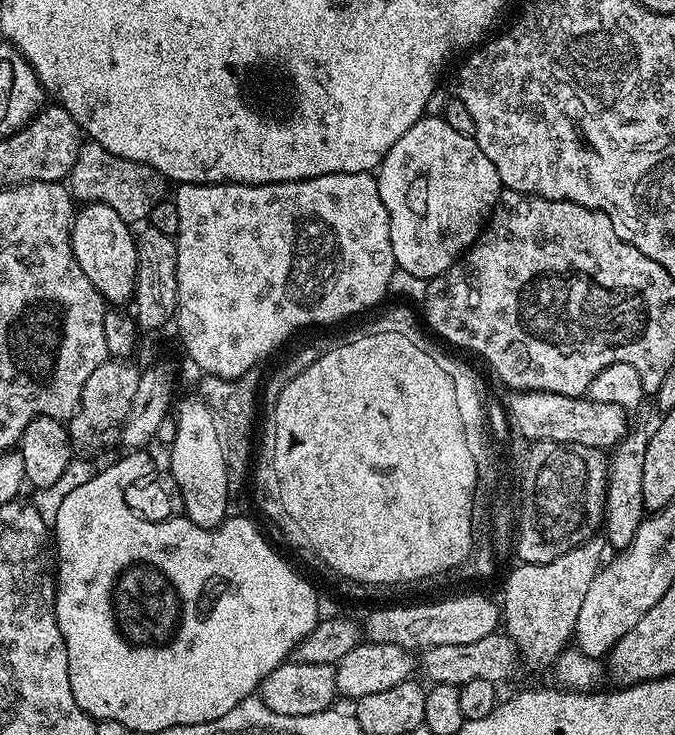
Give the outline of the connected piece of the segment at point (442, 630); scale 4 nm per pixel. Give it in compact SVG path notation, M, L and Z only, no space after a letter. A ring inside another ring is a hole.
M472 592L469 596L452 596L449 600L432 600L429 604L408 604L405 608L376 608L362 620L362 632L373 644L402 646L423 650L434 646L462 646L493 635L502 624L502 608L488 596Z

